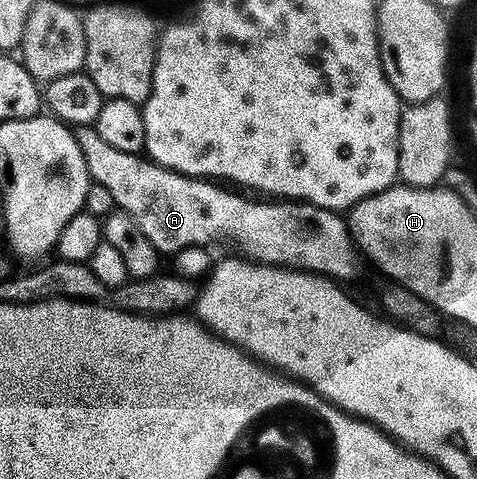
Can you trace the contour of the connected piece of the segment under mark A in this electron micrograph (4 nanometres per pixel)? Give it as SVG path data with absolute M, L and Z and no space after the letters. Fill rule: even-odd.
M94 126L77 127L75 133L78 150L82 150L82 158L86 158L86 170L91 183L106 186L106 191L114 197L116 208L130 214L130 218L138 222L138 230L142 230L142 234L146 234L146 238L150 238L152 245L162 254L175 254L178 250L195 244L208 246L218 243L219 240L229 240L241 248L239 251L247 259L255 260L258 264L274 264L278 268L314 272L336 282L352 280L360 272L361 253L348 231L347 219L339 211L298 200L253 198L220 182L199 176L183 176L180 172L154 163L147 155L109 146Z

